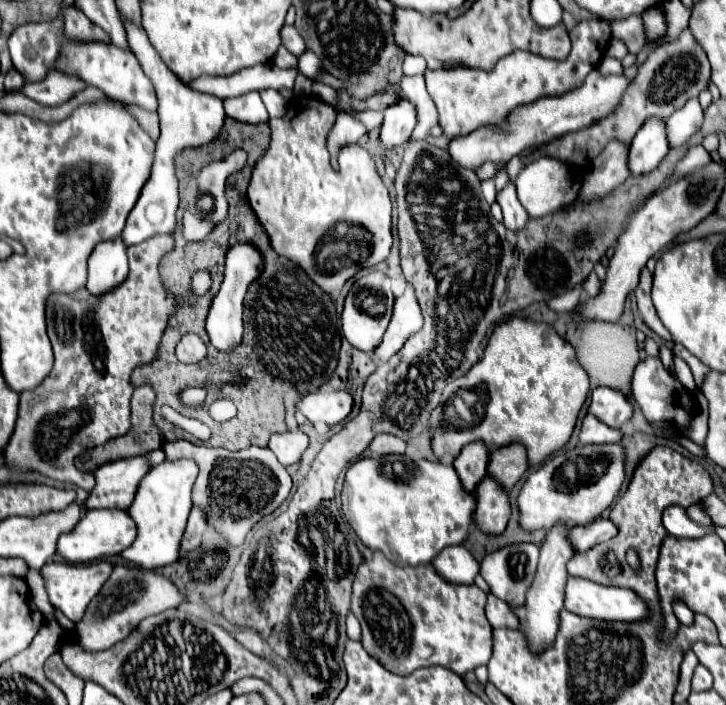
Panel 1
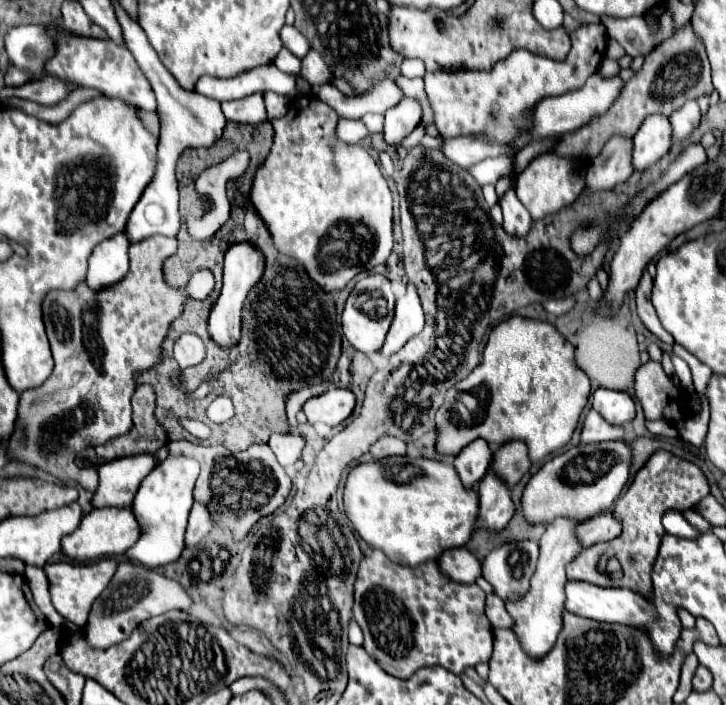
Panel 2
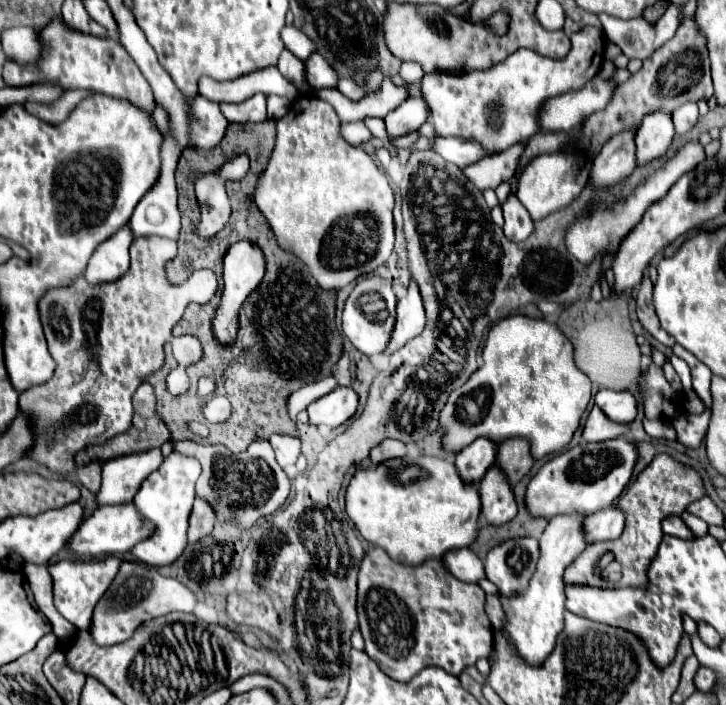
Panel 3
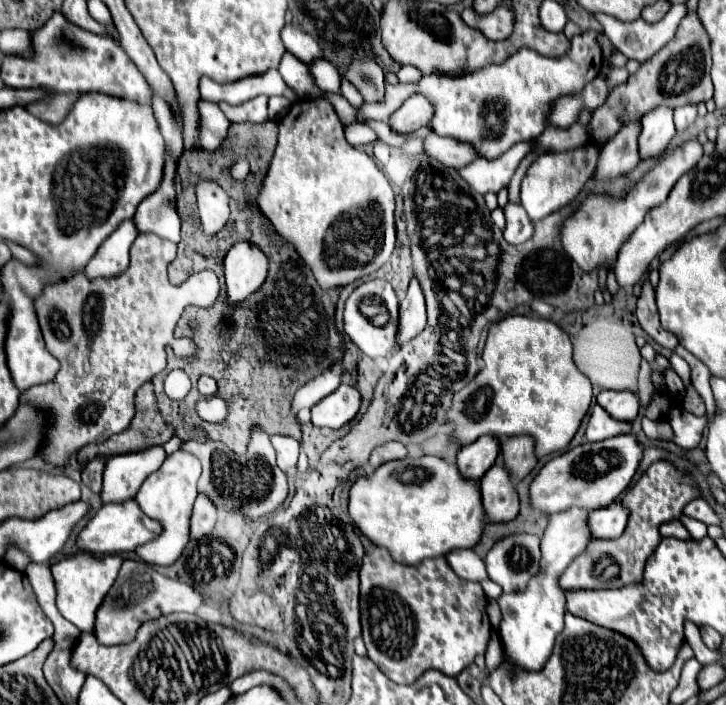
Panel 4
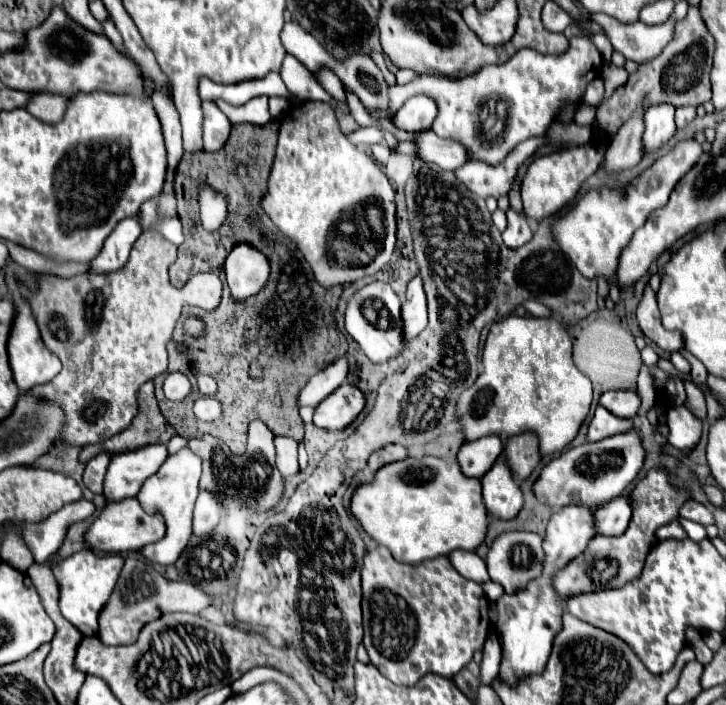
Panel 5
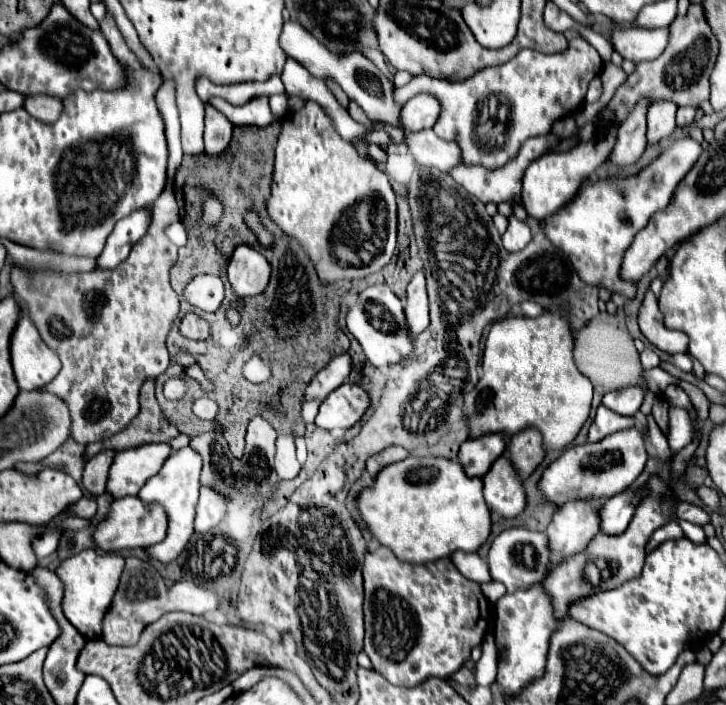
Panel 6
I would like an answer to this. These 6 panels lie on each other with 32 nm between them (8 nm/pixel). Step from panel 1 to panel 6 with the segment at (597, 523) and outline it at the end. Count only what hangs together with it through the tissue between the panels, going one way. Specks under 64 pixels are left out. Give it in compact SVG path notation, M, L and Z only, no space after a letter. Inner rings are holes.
M630 488L606 500L602 508L602 530L606 534L622 534L636 510L636 506L648 496L648 488Z

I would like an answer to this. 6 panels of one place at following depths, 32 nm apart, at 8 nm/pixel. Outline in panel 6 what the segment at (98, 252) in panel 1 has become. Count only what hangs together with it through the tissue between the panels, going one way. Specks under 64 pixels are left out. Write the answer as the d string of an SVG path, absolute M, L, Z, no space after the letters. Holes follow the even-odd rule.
M140 208L132 214L128 214L124 220L120 220L106 240L106 246L102 254L98 256L98 268L112 270L116 268L122 260L128 258L132 246L148 232L150 226L150 212Z

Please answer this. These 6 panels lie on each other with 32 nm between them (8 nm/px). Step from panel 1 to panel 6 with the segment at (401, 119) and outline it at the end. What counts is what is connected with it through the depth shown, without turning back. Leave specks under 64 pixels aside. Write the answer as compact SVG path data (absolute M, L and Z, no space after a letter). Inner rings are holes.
M418 94L402 108L402 124L408 130L432 128L440 116L440 102L432 94Z

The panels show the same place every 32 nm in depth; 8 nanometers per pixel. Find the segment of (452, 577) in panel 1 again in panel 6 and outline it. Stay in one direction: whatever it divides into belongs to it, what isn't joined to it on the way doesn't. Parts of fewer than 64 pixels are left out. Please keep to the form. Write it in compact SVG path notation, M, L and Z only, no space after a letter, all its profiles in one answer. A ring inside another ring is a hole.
M458 550L452 554L452 562L468 580L474 580L478 584L492 580L492 576L488 572L488 564L478 554L468 554L468 552Z

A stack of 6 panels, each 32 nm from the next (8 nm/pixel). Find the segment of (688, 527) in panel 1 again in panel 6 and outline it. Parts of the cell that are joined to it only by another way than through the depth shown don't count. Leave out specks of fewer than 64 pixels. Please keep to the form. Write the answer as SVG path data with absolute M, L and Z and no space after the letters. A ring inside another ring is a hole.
M668 522L668 524L664 524L664 526L660 526L652 536L650 536L650 540L648 540L648 544L646 544L646 554L650 554L658 544L662 544L664 540L676 540L676 538L682 538L684 536L684 532L682 532L682 528L678 526L678 522Z

